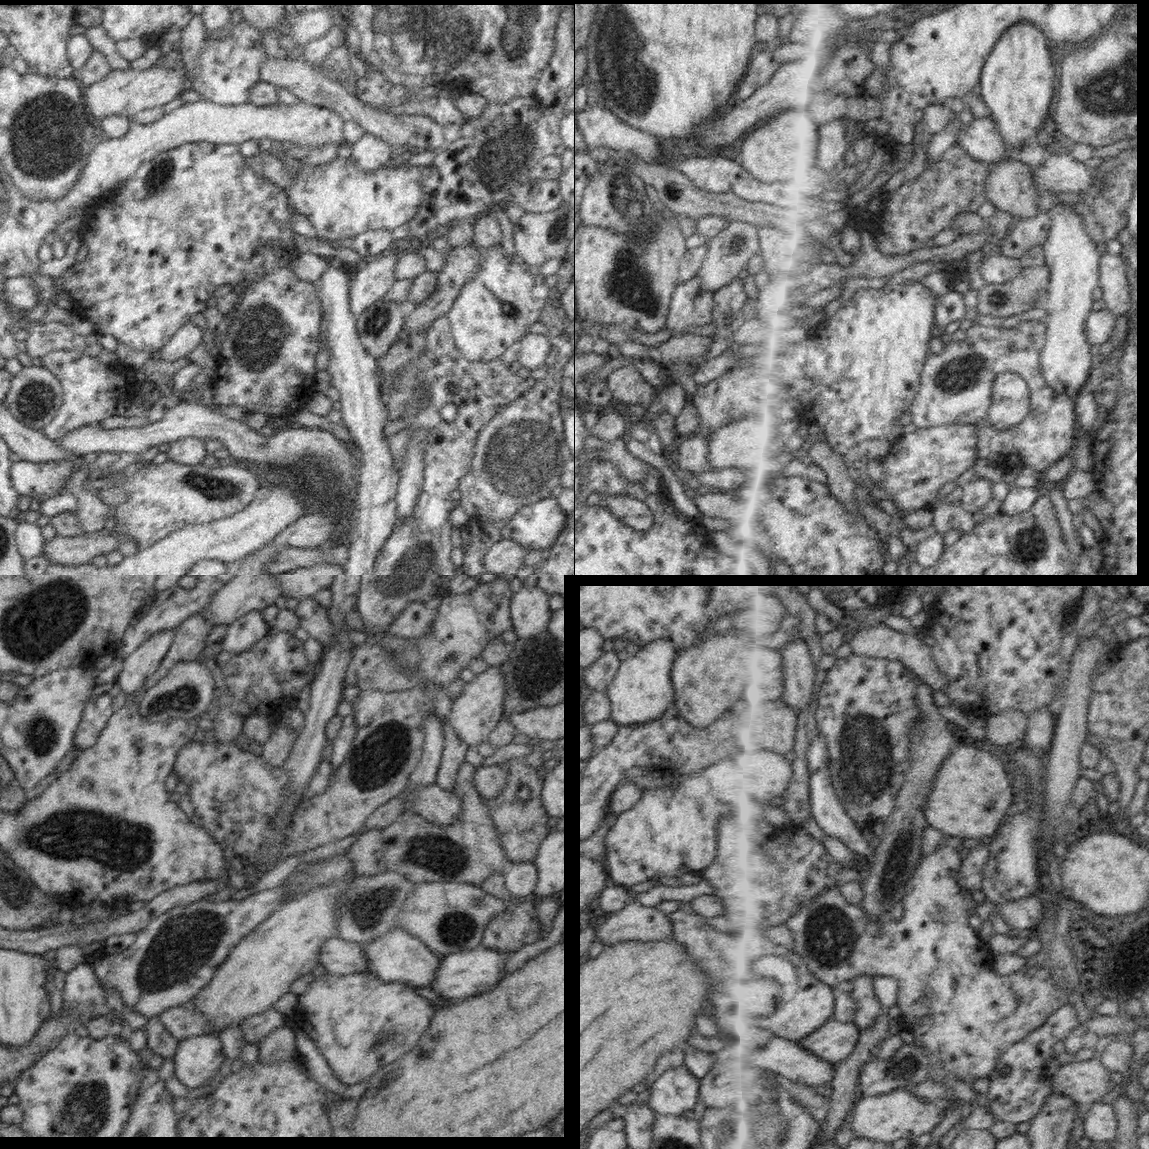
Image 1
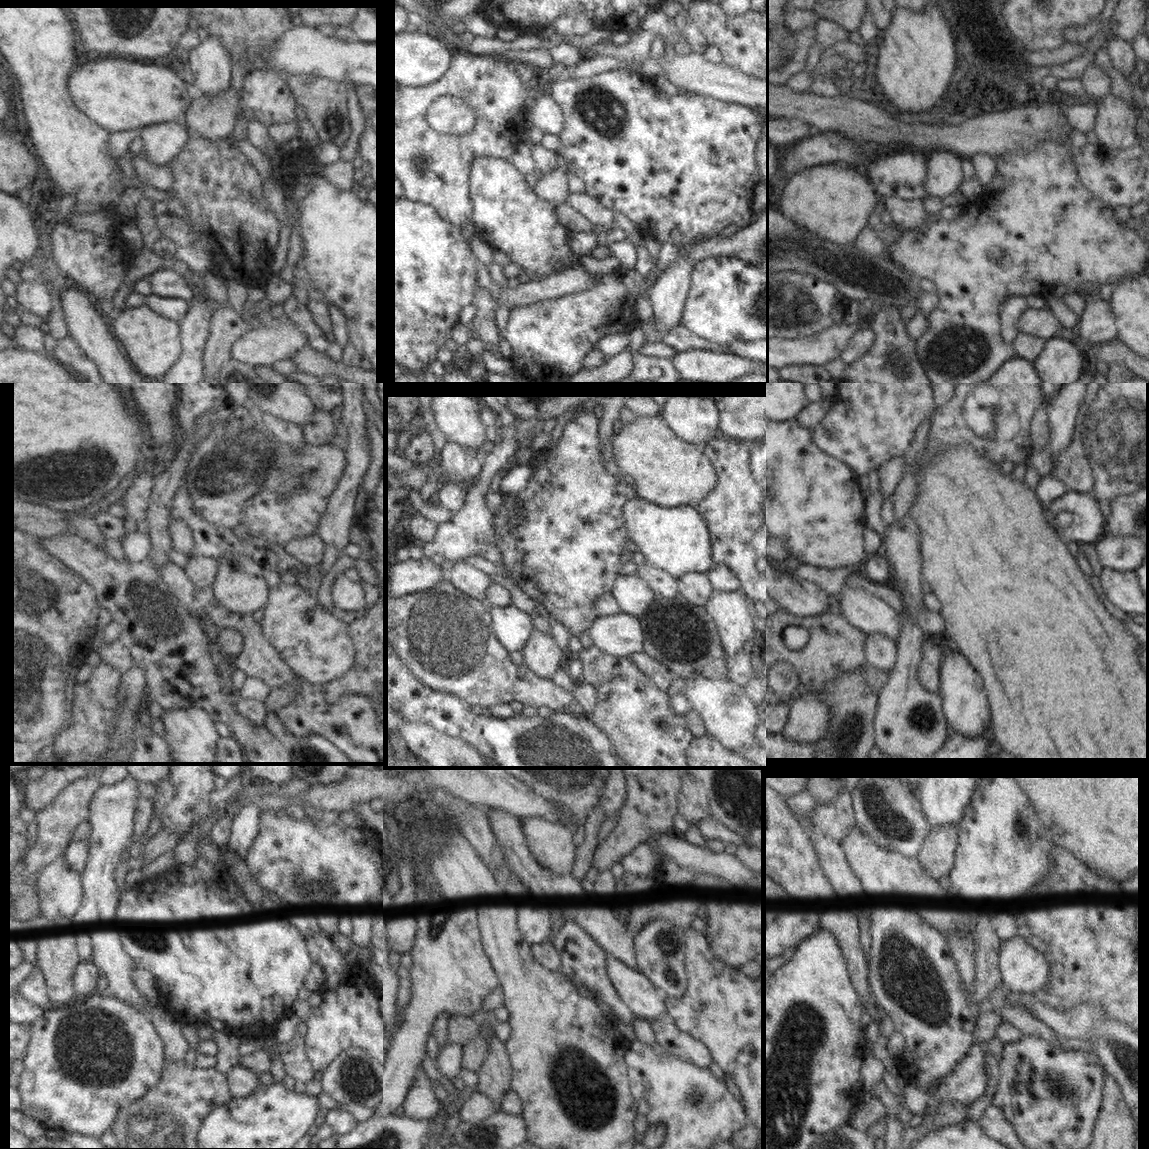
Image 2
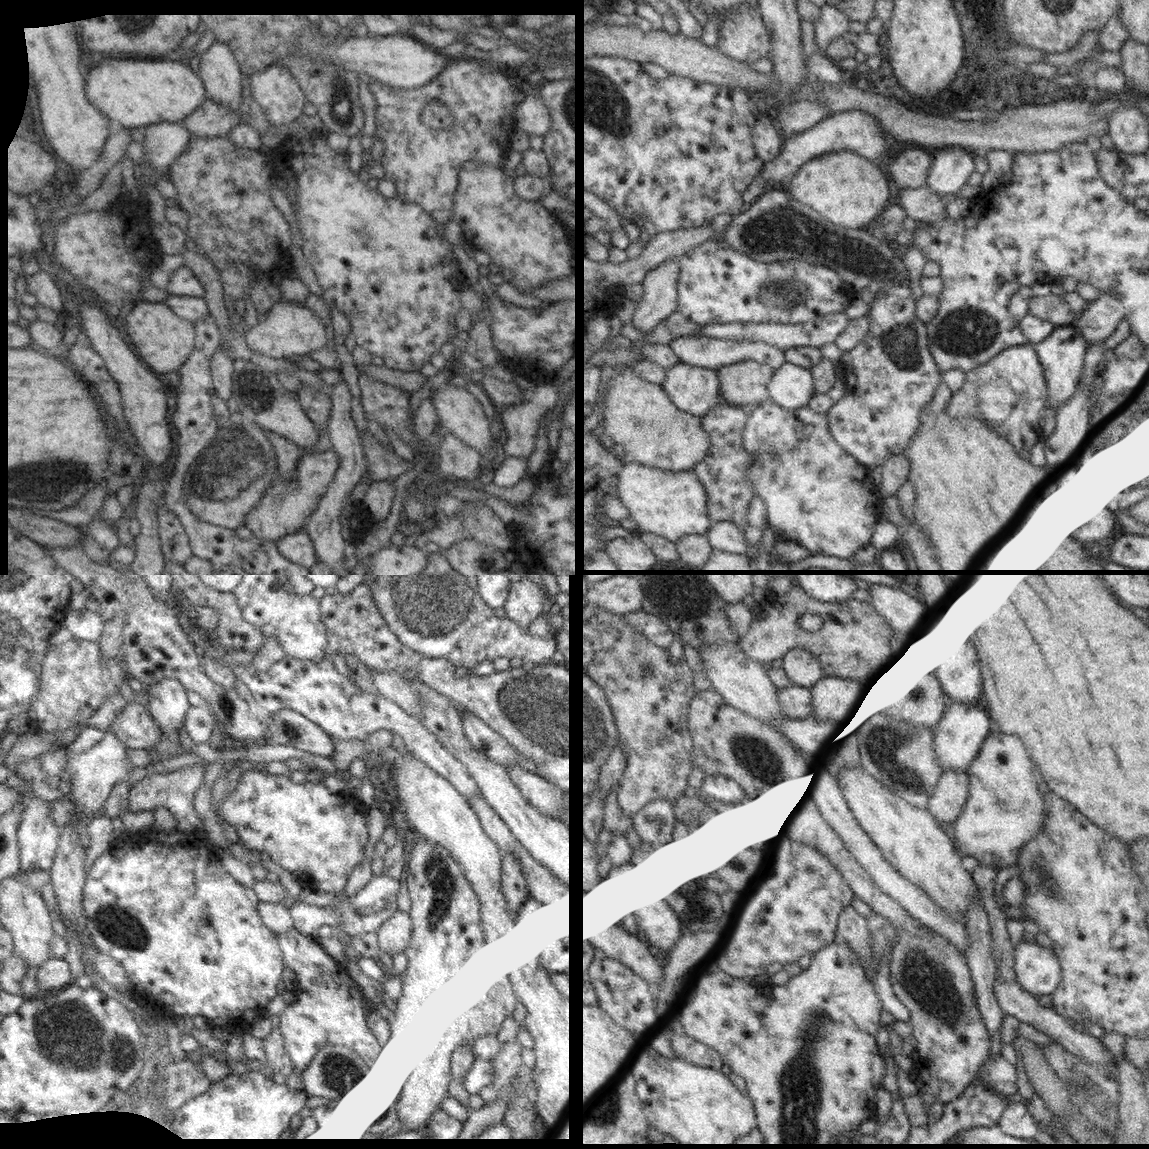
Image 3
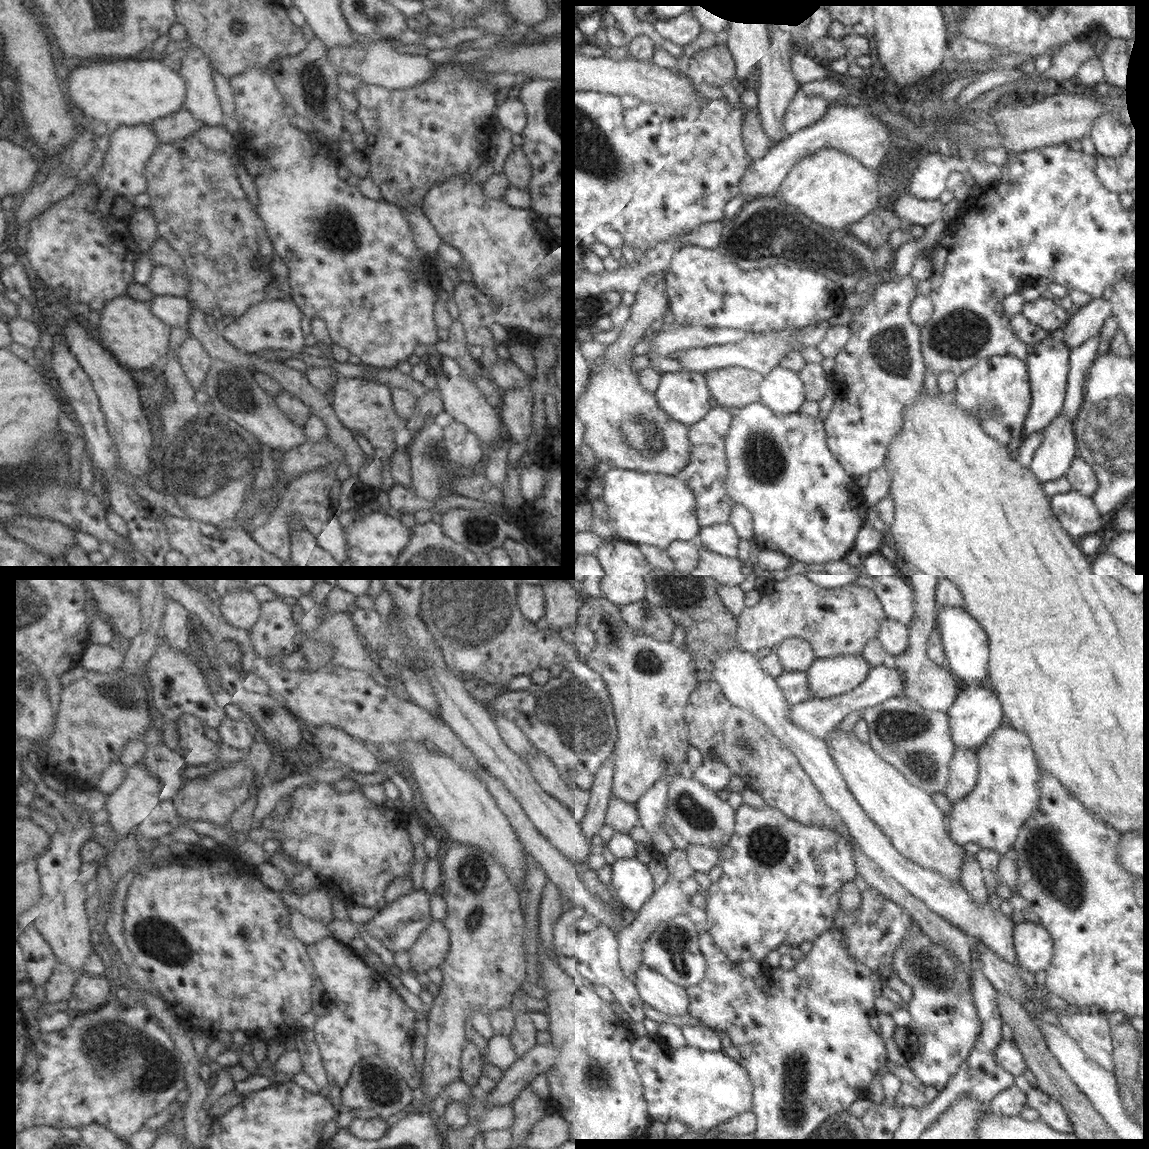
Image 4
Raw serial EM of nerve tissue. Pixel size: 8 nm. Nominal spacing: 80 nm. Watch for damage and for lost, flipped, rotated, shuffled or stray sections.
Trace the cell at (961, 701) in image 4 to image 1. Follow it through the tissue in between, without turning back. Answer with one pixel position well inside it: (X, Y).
(395, 956)

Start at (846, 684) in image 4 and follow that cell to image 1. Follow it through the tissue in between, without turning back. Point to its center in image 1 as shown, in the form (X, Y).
(436, 805)

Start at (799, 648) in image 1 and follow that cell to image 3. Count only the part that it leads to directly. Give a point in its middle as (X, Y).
(709, 354)

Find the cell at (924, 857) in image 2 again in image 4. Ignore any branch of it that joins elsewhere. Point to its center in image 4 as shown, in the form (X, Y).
(963, 773)

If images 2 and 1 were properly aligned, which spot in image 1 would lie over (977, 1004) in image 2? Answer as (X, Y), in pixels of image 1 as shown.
(162, 1016)

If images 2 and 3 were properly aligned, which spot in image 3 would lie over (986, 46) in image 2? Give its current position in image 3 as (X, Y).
(996, 42)

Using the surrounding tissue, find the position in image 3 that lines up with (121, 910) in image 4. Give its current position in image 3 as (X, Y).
(80, 894)

